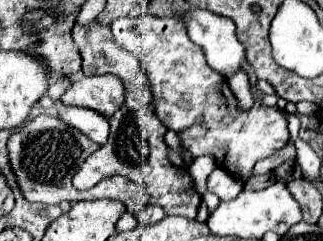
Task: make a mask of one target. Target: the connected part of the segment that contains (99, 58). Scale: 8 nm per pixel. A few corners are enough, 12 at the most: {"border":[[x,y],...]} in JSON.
{"border":[[76,23],[84,75],[116,75],[154,113],[146,69],[108,25]]}

